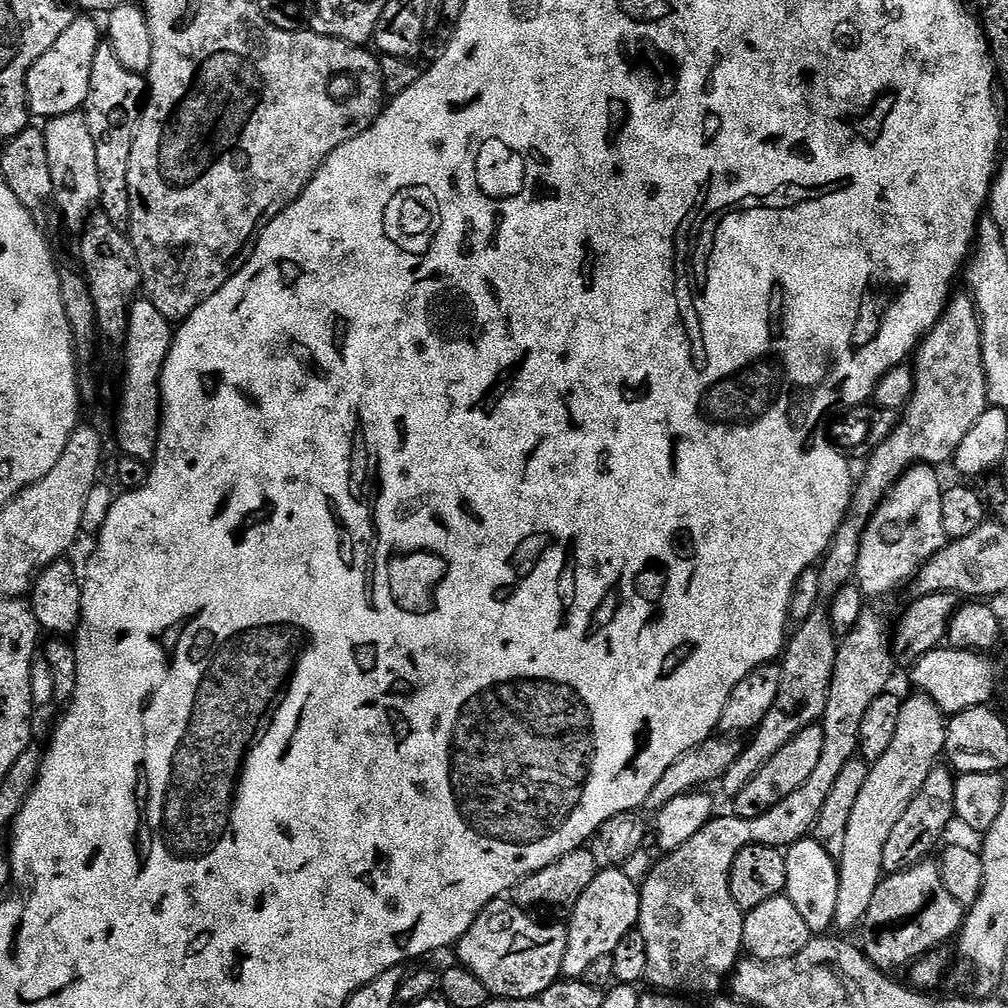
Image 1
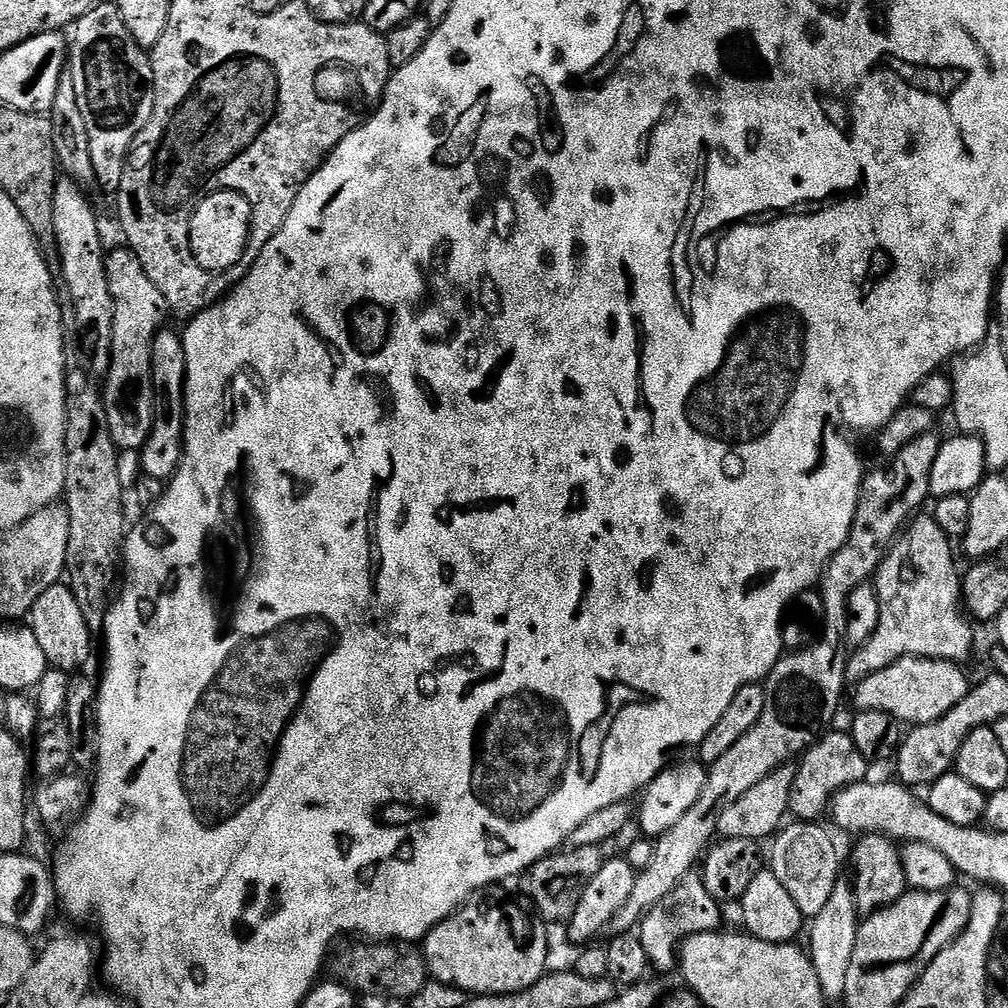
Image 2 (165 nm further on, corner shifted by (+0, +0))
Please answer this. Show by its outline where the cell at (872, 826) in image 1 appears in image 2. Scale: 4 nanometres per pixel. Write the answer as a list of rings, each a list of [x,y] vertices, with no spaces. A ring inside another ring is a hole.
[[[848,882],[836,883],[834,894],[830,894],[830,902],[826,902],[826,906],[822,906],[822,910],[811,917],[810,927],[806,932],[809,944],[807,947],[810,949],[814,970],[818,974],[818,982],[829,1002],[840,1002],[844,999],[846,969],[849,968],[850,958],[854,954],[854,942],[858,942],[861,919],[862,914],[856,908],[852,885]]]

